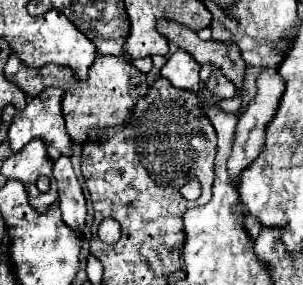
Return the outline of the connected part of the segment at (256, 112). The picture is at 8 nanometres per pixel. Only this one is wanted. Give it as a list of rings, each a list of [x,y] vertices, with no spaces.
[[[266,69],[262,73],[262,77],[258,77],[258,93],[256,93],[254,101],[248,105],[246,113],[240,115],[232,155],[228,159],[228,169],[230,169],[230,175],[232,175],[234,183],[238,183],[238,175],[242,173],[242,169],[246,169],[246,165],[250,165],[250,161],[254,161],[254,157],[258,157],[258,153],[260,153],[260,149],[264,145],[264,129],[270,123],[270,119],[274,117],[276,107],[278,107],[278,99],[284,93],[282,87],[284,87],[284,81],[280,79],[278,71],[274,71],[274,69]]]

